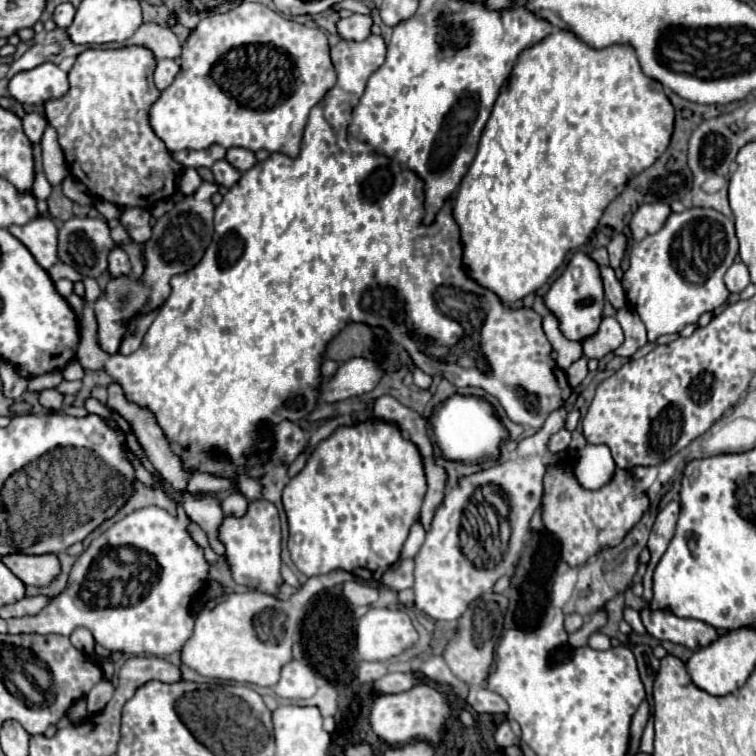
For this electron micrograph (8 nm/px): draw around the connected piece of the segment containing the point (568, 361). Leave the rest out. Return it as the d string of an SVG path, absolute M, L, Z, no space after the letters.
M549 313L543 317L543 329L545 329L545 335L553 347L553 351L557 353L557 365L561 369L569 369L577 359L581 359L583 355L583 349L581 349L581 343L577 341L569 341L563 337L563 333L559 331L559 325L557 325L557 319Z

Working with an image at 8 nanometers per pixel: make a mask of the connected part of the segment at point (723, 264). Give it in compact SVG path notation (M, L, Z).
M691 207L683 213L671 213L661 231L645 237L643 241L637 241L631 249L631 265L625 271L623 287L627 289L629 305L635 309L635 313L647 327L649 341L655 341L657 337L667 333L679 333L685 325L697 323L703 313L711 313L721 303L725 303L729 291L723 283L723 275L733 265L737 253L739 245L735 237L733 219L725 217L715 209L703 207Z

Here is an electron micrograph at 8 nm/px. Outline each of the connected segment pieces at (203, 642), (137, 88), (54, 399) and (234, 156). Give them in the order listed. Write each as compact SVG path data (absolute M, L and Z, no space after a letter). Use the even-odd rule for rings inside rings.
M331 571L327 575L309 577L301 589L289 599L277 599L265 593L229 593L209 601L195 619L195 633L183 645L181 659L197 673L237 683L253 683L259 687L273 687L279 681L279 671L293 659L293 633L301 609L309 595L329 589L333 585L357 579L347 571ZM313 589L313 591L311 591Z
M141 45L123 49L87 49L77 57L73 69L69 71L69 91L61 99L45 103L47 121L59 135L71 175L79 179L95 197L115 203L119 209L151 209L157 201L173 197L177 191L177 175L183 169L171 159L163 141L149 127L149 109L159 99L159 89L153 85L153 69L155 57Z
M47 389L47 391L43 391L39 395L39 401L41 401L43 407L53 409L53 411L59 411L61 405L63 405L63 395L59 391L55 391L55 389Z
M241 147L229 149L229 151L227 151L227 161L229 161L235 169L239 169L239 171L247 171L247 169L251 169L251 167L257 163L255 153L249 151L249 149L241 149Z

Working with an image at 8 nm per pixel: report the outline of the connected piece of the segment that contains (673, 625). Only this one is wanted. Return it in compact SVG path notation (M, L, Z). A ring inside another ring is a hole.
M649 607L641 611L641 619L647 633L659 641L673 641L689 649L705 647L717 641L719 633L711 625L697 619L681 619L669 611L651 611Z

